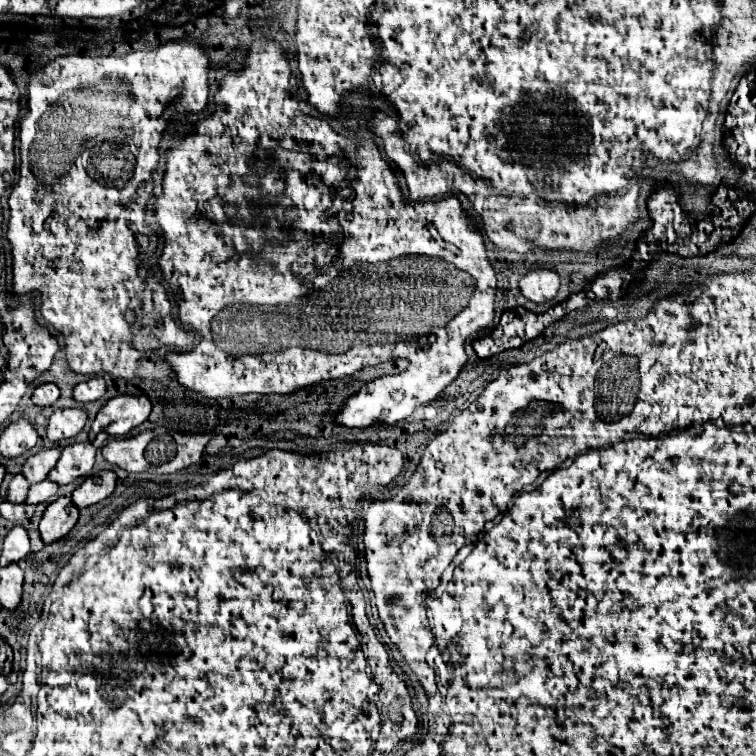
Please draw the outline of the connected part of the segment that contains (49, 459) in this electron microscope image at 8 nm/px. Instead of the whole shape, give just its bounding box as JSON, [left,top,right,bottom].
[22,448,62,484]

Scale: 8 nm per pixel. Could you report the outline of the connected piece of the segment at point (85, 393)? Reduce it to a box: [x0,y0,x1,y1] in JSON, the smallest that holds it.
[74,376,106,402]

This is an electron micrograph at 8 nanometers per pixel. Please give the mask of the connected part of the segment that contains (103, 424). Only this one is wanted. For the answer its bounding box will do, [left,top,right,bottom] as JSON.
[92,396,152,436]

